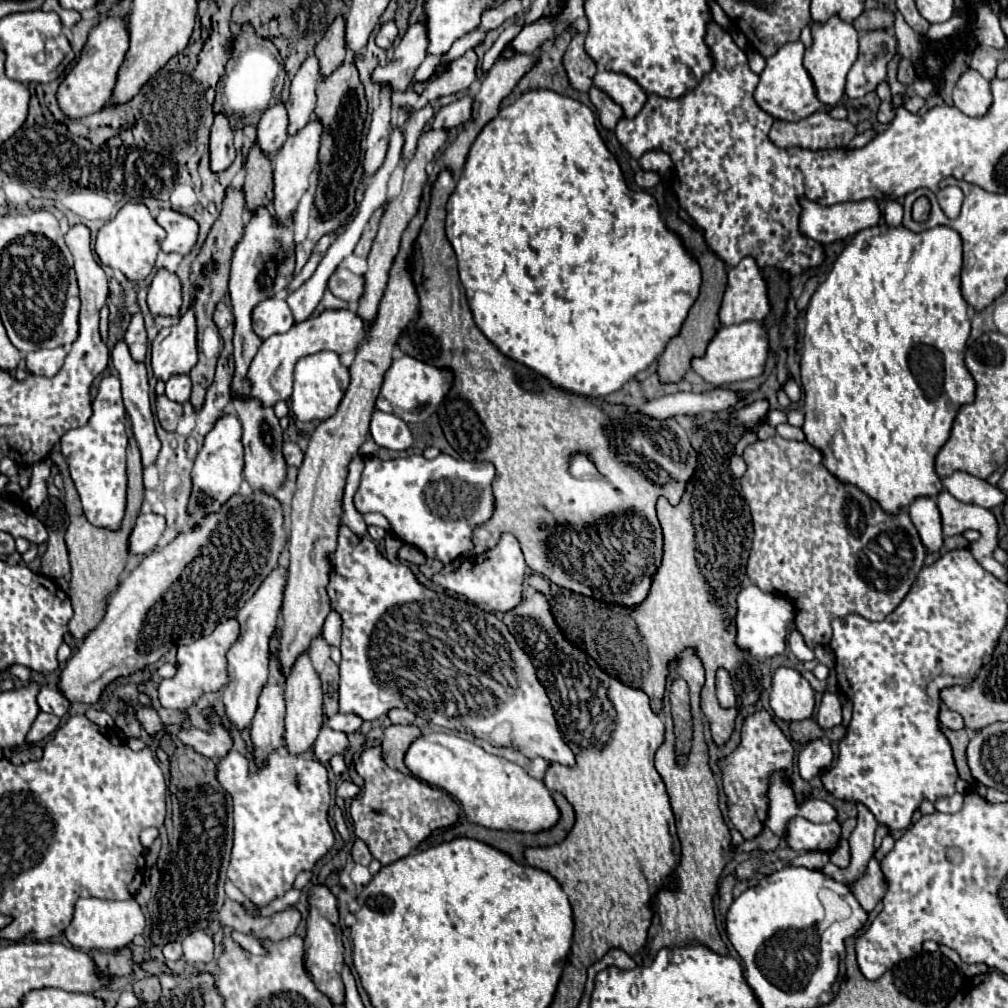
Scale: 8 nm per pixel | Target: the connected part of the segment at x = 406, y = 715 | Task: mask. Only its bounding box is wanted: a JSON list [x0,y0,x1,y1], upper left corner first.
[387,708,416,725]

